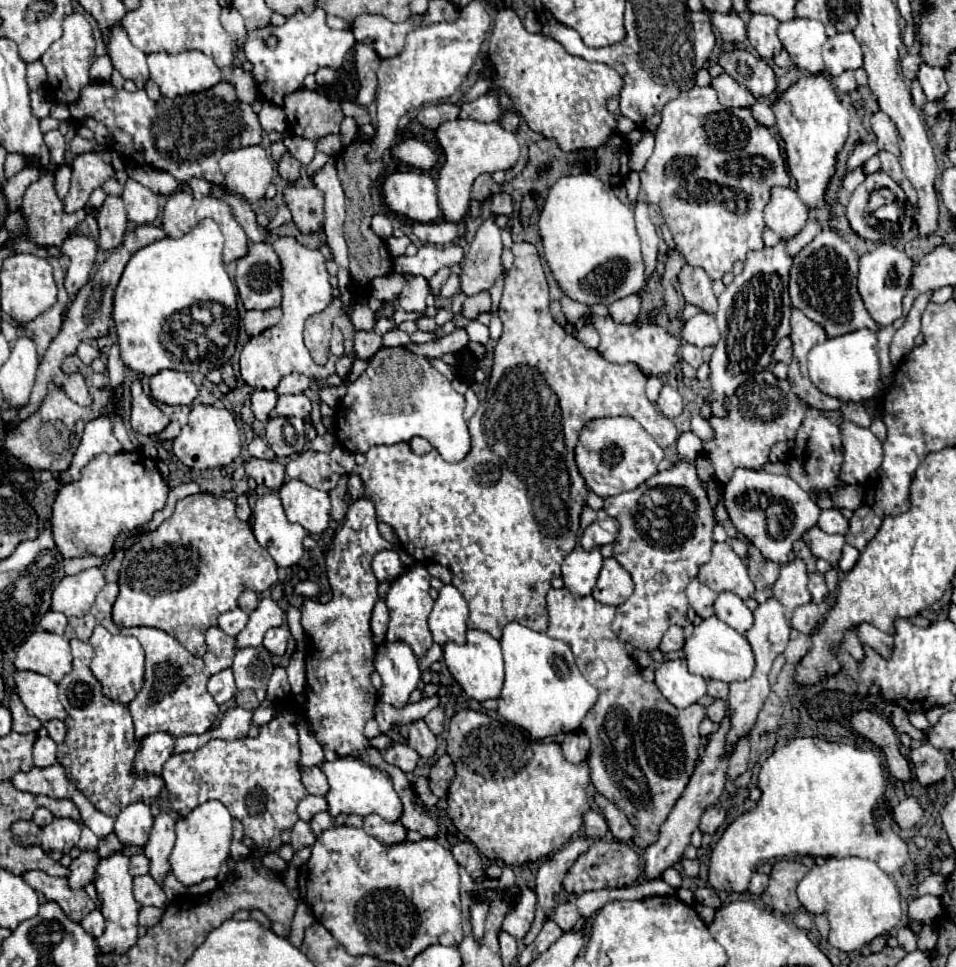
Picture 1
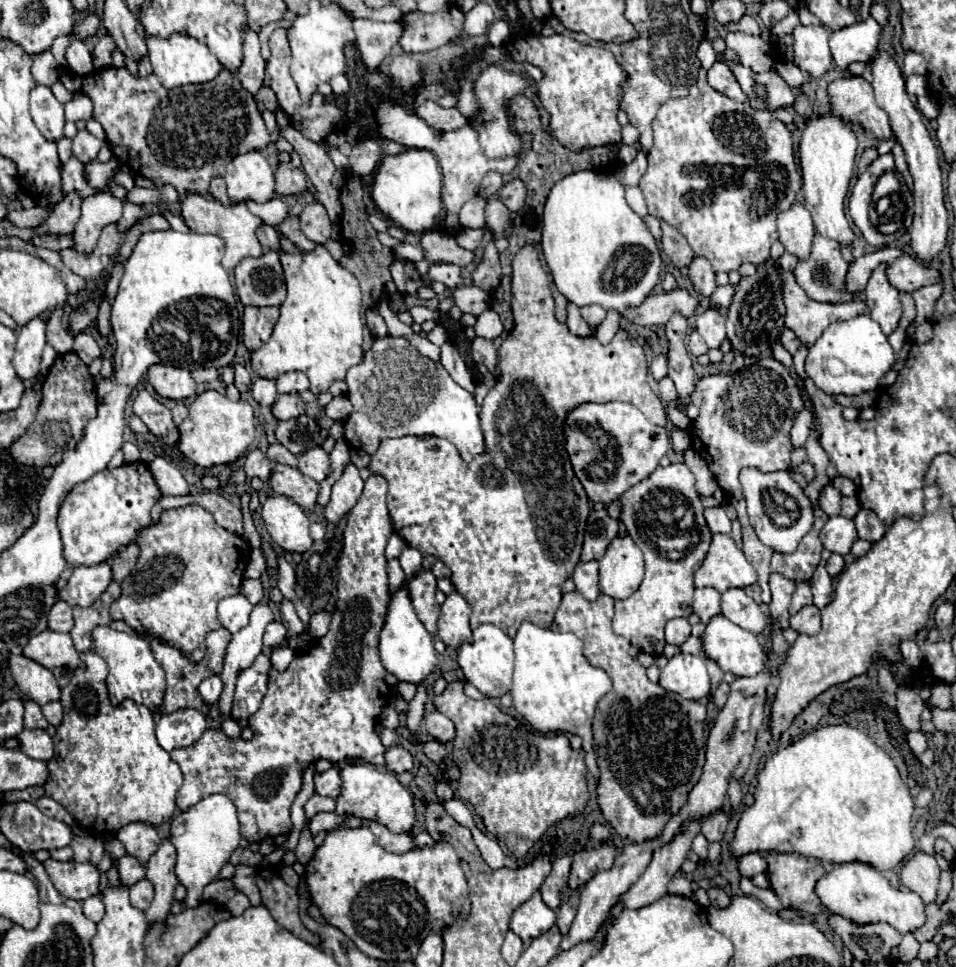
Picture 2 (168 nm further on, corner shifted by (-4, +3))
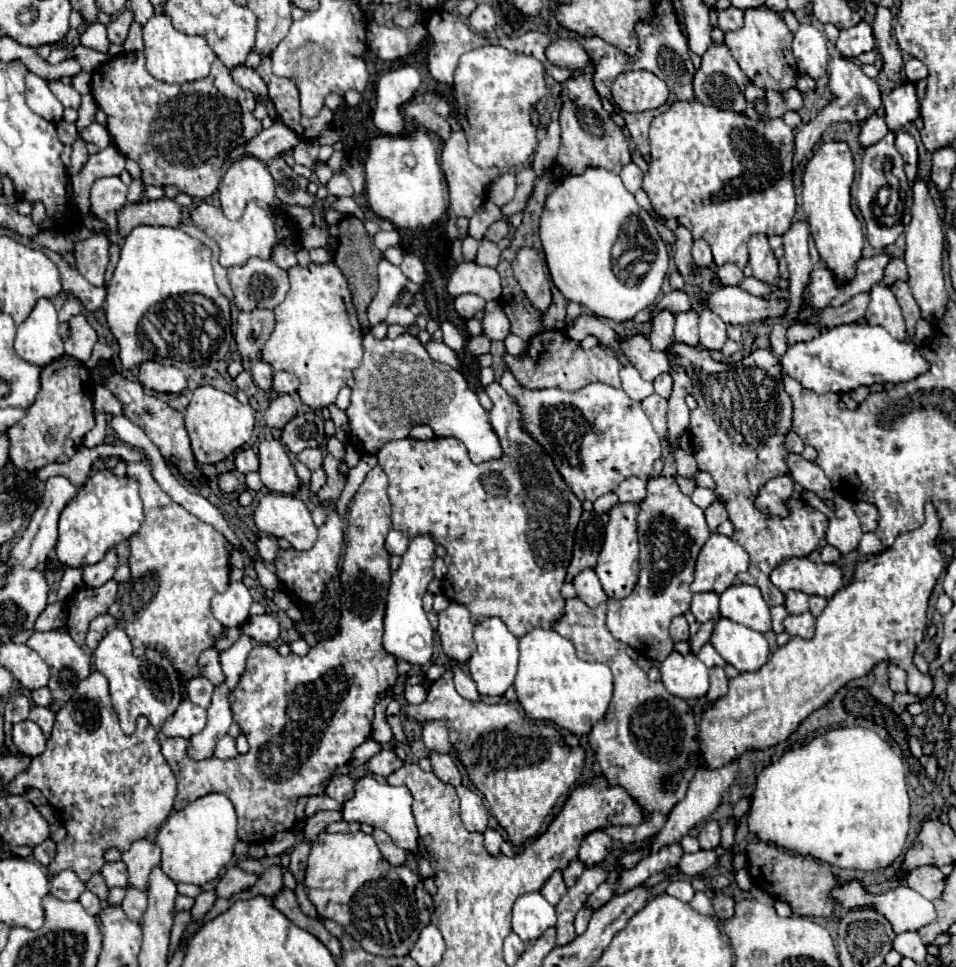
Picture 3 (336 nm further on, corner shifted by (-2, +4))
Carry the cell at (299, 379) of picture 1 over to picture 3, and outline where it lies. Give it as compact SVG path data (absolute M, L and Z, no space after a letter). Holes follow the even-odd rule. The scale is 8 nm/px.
M274 372L272 388L278 394L296 394L298 384L300 384L300 380L294 374L290 374L290 372Z

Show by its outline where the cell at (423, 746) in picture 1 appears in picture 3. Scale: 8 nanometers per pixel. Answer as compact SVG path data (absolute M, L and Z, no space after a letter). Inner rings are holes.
M430 752L430 762L432 762L432 772L446 784L452 784L452 786L460 786L462 778L460 778L460 772L454 764L454 760L448 756L448 754L440 754L440 752Z

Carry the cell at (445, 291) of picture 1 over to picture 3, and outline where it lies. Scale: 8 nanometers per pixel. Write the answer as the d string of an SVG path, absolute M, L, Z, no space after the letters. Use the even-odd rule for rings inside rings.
M392 230L392 232L378 232L376 236L374 236L374 244L384 252L384 250L388 250L388 248L394 248L394 246L402 246L402 238L400 238L400 234L396 232L396 230Z

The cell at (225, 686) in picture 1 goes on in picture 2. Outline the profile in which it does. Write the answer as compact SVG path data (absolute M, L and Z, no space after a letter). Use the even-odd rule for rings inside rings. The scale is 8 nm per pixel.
M218 675L208 677L208 679L204 679L204 681L198 685L198 695L202 697L204 703L214 705L214 703L218 701L220 693L222 693L222 681L220 681Z

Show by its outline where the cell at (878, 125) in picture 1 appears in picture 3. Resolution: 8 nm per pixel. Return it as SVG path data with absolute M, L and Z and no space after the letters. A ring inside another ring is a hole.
M834 56L830 60L830 68L828 68L828 74L830 74L830 94L832 94L832 100L816 114L816 118L808 124L804 124L800 130L796 130L796 154L794 154L794 166L798 166L810 152L812 148L816 146L816 142L820 140L822 132L834 124L834 122L850 122L850 124L862 124L866 122L872 114L876 114L882 106L882 100L880 100L880 88L878 84L868 78L860 66L854 62L854 60L848 60L848 58L842 58L842 56Z

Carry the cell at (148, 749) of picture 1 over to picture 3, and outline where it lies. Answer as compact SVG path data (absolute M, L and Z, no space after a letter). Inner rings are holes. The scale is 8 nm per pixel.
M182 700L178 710L162 724L160 734L166 738L190 738L202 732L206 726L206 710L192 704L190 700Z

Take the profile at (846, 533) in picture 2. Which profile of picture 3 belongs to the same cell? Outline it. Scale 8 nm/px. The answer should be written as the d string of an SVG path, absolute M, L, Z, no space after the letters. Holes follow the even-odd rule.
M836 496L834 504L836 504L836 510L832 512L830 526L826 530L826 542L838 548L842 554L848 554L858 546L862 528L860 528L858 516L852 510L852 504L846 498Z

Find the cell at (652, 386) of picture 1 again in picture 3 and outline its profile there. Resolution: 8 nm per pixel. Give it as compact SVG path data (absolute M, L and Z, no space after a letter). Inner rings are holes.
M664 310L652 320L650 344L656 352L664 352L672 340L674 340L674 314Z

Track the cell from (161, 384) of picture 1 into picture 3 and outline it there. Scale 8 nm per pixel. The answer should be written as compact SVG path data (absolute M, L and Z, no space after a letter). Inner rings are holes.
M142 362L140 364L140 382L144 378L144 388L154 392L174 392L180 394L186 390L186 376L182 370L174 366L164 366L158 362Z

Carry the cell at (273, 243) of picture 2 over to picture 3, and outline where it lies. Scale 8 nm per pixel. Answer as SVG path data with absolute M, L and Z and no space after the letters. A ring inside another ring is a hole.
M278 242L278 244L274 246L274 250L272 250L272 260L274 260L280 268L284 268L284 270L296 266L296 254L294 254L290 248L286 248L282 242Z

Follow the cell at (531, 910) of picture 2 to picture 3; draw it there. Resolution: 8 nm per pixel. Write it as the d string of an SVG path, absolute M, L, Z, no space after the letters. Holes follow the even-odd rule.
M540 892L522 894L512 910L512 932L524 942L540 938L548 928L556 924L556 910L548 904Z

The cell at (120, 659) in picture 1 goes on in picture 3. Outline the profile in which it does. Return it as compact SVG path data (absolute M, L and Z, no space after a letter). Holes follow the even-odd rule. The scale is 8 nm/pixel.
M114 628L110 630L98 644L96 652L94 652L94 660L96 660L96 670L102 672L108 682L110 682L110 696L112 696L112 704L114 704L114 712L120 718L120 726L126 734L132 734L136 728L136 718L140 714L144 714L150 724L160 730L162 722L176 712L178 704L182 702L180 698L180 684L178 684L178 672L176 668L170 664L170 660L166 660L160 652L152 652L146 650L144 656L134 656L132 652L132 644L126 636L124 630Z

